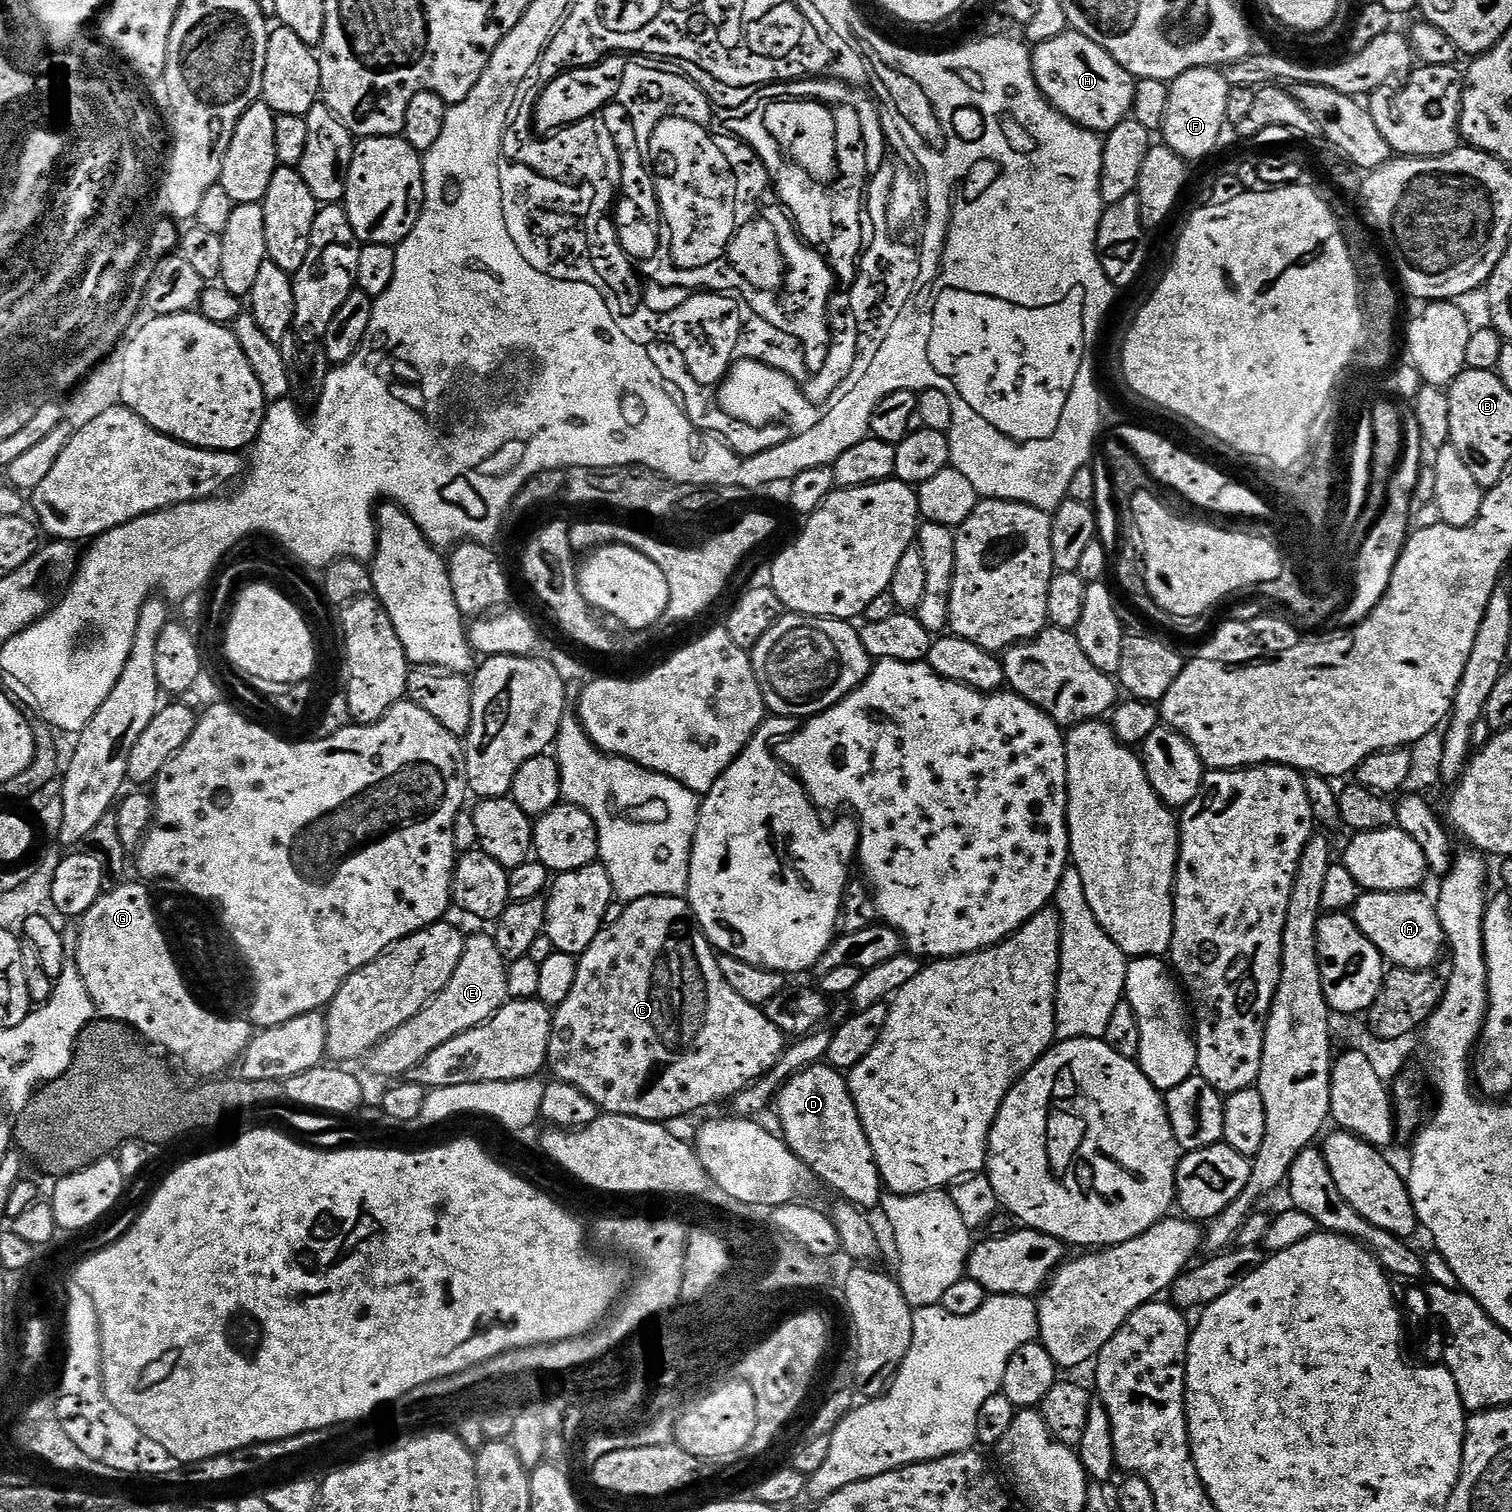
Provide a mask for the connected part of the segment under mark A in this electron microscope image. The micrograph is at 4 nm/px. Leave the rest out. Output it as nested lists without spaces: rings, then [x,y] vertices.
[[[1365,891],[1356,900],[1355,908],[1351,909],[1350,915],[1357,926],[1374,942],[1374,946],[1380,951],[1381,956],[1389,965],[1405,968],[1406,970],[1418,970],[1427,972],[1435,969],[1440,960],[1440,951],[1445,951],[1446,941],[1442,922],[1438,922],[1436,906],[1431,895],[1423,896],[1423,891],[1414,892],[1370,892]]]

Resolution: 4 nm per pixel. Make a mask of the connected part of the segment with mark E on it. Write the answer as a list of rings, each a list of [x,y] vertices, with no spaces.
[[[469,935],[464,941],[462,958],[458,962],[458,970],[454,970],[454,978],[446,982],[444,989],[429,1000],[417,1016],[398,1026],[398,1030],[394,1030],[368,1053],[366,1063],[369,1070],[376,1076],[407,1077],[408,1072],[414,1070],[418,1062],[434,1054],[442,1042],[450,1042],[450,1038],[486,1023],[510,999],[506,990],[507,969],[508,964],[502,954],[498,954],[498,946],[491,935]]]

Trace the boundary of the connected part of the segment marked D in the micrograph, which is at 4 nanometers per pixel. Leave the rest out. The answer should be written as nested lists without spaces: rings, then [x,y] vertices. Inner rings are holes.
[[[821,1062],[810,1068],[803,1068],[794,1074],[774,1097],[774,1108],[780,1115],[780,1128],[783,1140],[805,1166],[809,1167],[821,1185],[833,1188],[843,1199],[853,1203],[861,1210],[875,1209],[881,1200],[882,1181],[880,1171],[874,1158],[874,1150],[864,1133],[862,1122],[858,1118],[858,1110],[854,1106],[854,1098],[848,1089],[847,1079],[837,1069]]]

